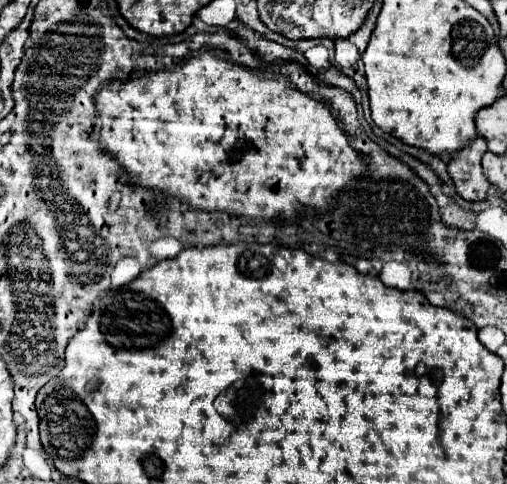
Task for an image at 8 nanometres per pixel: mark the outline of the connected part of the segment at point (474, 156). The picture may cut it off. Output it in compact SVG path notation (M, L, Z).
M478 135L466 147L456 151L448 163L448 173L456 185L458 195L464 199L470 199L470 201L486 199L490 183L484 177L482 165L480 165L480 159L484 153L486 153L486 143Z

